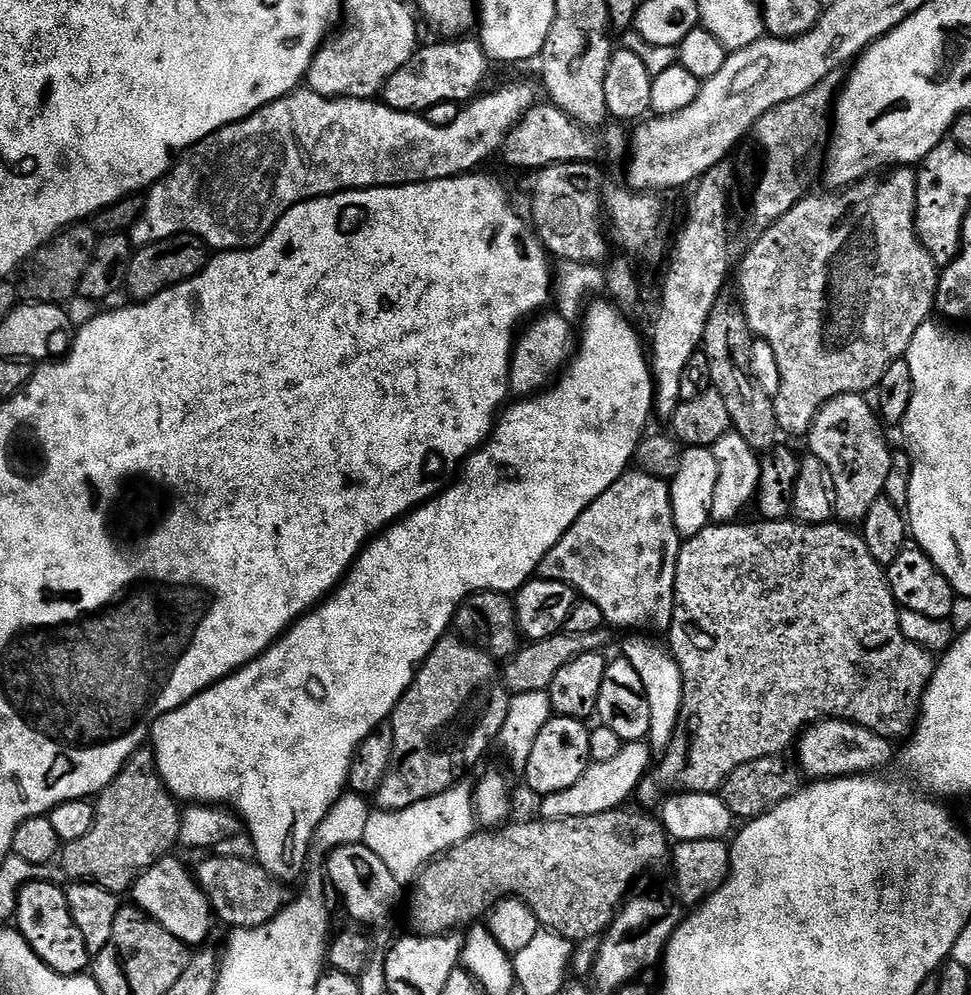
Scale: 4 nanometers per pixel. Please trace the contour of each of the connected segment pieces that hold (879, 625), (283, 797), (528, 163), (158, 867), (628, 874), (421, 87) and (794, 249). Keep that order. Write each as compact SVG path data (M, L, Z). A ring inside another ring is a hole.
M795 519L786 520L766 520L755 522L756 524L740 524L741 522L729 522L726 524L709 523L707 528L703 528L697 536L689 536L680 545L678 562L676 563L676 601L672 611L672 626L666 633L667 643L670 645L671 653L678 666L681 668L682 682L684 683L684 693L682 694L681 712L677 720L676 729L673 732L672 740L668 747L662 752L658 763L644 777L638 789L638 800L641 800L643 807L648 810L655 809L669 794L680 792L714 792L719 793L720 787L738 770L738 766L746 766L746 762L754 762L754 758L766 758L767 756L778 756L788 751L800 739L800 733L808 727L809 724L815 724L817 720L849 720L855 724L861 724L866 730L874 730L879 736L897 738L896 736L907 737L915 729L916 717L920 706L920 699L924 697L924 692L928 688L928 683L932 681L932 675L936 672L937 661L933 653L922 650L922 646L914 646L906 634L902 634L900 625L900 613L902 611L899 604L896 603L894 594L888 585L887 571L878 562L874 562L870 550L866 550L866 542L859 531L851 532L851 527L845 526L840 522L829 522L827 524L801 524Z
M604 298L599 300L587 305L589 308L584 316L584 329L581 332L579 329L578 332L578 347L554 386L537 395L517 399L517 404L509 403L499 413L492 435L484 447L476 449L464 461L459 479L449 483L439 496L412 509L407 516L397 520L395 524L388 525L379 536L369 540L343 580L336 585L335 592L321 600L311 612L295 621L292 627L271 644L257 660L251 660L236 672L231 672L229 676L211 684L193 700L187 700L181 708L170 710L170 714L158 718L152 725L150 747L156 753L156 770L164 779L164 785L168 787L169 792L180 802L227 806L235 812L246 832L248 828L249 834L252 835L252 844L256 847L255 859L260 867L265 868L277 880L299 881L305 875L314 830L318 830L318 822L326 818L334 802L345 791L350 774L350 762L358 746L374 729L391 717L402 694L412 685L417 666L423 664L430 650L434 650L438 641L453 627L456 609L476 592L512 594L523 584L527 584L537 575L542 558L546 558L546 554L560 541L562 534L566 534L572 523L603 492L610 490L610 486L614 486L616 480L629 471L636 455L636 447L645 435L644 427L648 424L648 415L651 417L654 412L652 373L645 345L644 348L640 345L640 336L632 329L633 321L624 316L614 303ZM504 472L509 472L516 480L504 480Z
M537 102L532 109L522 117L510 130L508 137L504 139L502 157L512 168L528 168L535 170L565 164L566 162L595 161L600 152L600 140L593 129L585 128L578 121L572 120L562 110L551 102Z
M173 858L159 860L152 868L136 879L136 883L130 889L135 907L141 908L160 923L163 928L170 930L174 938L178 938L183 944L200 946L208 936L208 931L214 925L214 913L212 905L208 903L208 897L200 889L196 877L188 872Z
M627 807L615 808L612 812L603 812L602 814L594 814L593 816L567 816L565 820L545 820L543 818L535 818L529 824L512 824L501 827L499 830L477 830L470 838L466 838L466 842L458 842L458 846L454 846L449 852L443 856L437 856L418 877L416 889L412 892L412 928L413 933L422 936L443 936L445 934L455 933L456 928L461 930L467 929L469 926L475 925L476 920L487 917L492 909L505 898L519 898L525 904L530 906L530 910L540 920L541 925L551 932L556 932L566 939L579 942L592 937L599 937L608 931L608 927L616 919L622 905L625 903L628 891L632 888L636 876L643 874L647 868L652 868L655 864L660 864L669 859L670 856L670 837L664 831L663 824L655 815L649 814L647 811L628 812Z
M448 38L436 43L440 44L417 47L410 62L389 78L382 93L383 103L399 112L423 114L430 106L438 106L438 102L468 102L481 91L490 61L479 39Z
M892 166L887 170L881 171L879 174L869 174L863 180L859 180L856 184L850 184L846 188L839 190L824 190L828 192L812 192L809 191L804 197L799 200L793 208L786 214L782 214L778 225L780 231L780 252L752 252L748 256L748 280L744 280L740 284L740 300L744 319L748 321L748 328L751 330L753 337L765 340L770 346L770 350L774 350L774 354L778 358L778 374L782 374L782 382L780 383L780 395L778 397L778 419L780 422L780 431L786 437L800 436L800 438L807 437L808 433L812 431L812 423L815 422L816 416L820 413L820 408L826 406L834 398L839 396L855 396L865 392L871 392L879 385L882 374L886 374L886 370L894 361L907 357L908 347L911 339L918 331L918 326L929 323L930 317L933 315L936 307L936 288L940 285L940 272L936 264L930 258L930 254L926 254L926 250L922 246L922 242L916 233L916 172L908 166Z

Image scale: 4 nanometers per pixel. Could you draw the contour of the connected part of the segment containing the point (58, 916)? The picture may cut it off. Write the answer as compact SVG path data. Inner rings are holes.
M47 880L30 881L19 891L14 924L34 954L38 954L38 958L42 958L50 970L63 976L79 976L90 968L86 942L82 942L82 930L78 930L78 926L74 926L74 918L70 918L70 906L64 897L65 889L54 883Z

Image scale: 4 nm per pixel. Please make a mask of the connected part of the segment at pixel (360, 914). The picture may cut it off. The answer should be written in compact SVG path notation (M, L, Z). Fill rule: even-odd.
M364 843L338 846L328 856L326 876L331 887L340 891L349 914L360 924L386 923L396 904L396 895L402 888L401 881L396 880L390 870L386 870L382 858L378 858L378 854L374 854L374 850L367 848Z

